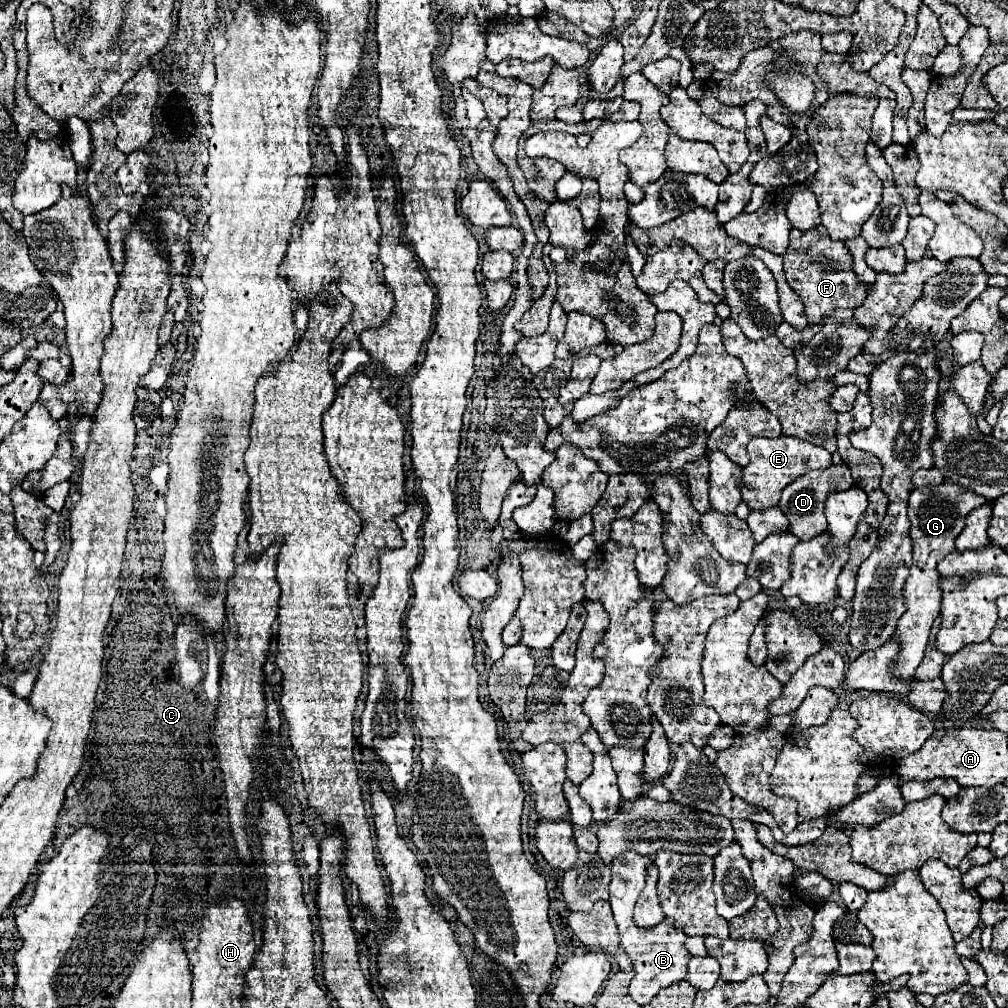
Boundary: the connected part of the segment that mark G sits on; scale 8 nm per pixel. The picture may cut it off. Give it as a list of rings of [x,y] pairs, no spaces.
[[[954,483],[922,487],[922,489],[914,489],[910,493],[908,519],[910,519],[914,561],[912,561],[906,585],[902,589],[906,611],[898,619],[898,625],[892,635],[892,639],[898,641],[898,645],[900,645],[898,659],[892,663],[894,679],[904,679],[904,681],[914,679],[914,671],[918,669],[922,655],[926,651],[926,645],[928,645],[932,623],[940,611],[942,589],[940,589],[940,575],[936,571],[936,565],[940,559],[944,559],[948,553],[954,551],[954,541],[960,535],[960,531],[964,529],[966,515],[984,503],[986,503],[986,499],[982,495],[976,495]]]

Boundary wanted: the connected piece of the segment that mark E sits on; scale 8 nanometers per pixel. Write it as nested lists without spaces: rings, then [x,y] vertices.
[[[780,435],[778,439],[752,439],[748,443],[748,455],[750,463],[744,467],[740,491],[748,507],[758,511],[778,505],[782,489],[794,479],[814,469],[826,469],[832,463],[832,455],[826,449],[802,441],[798,437],[786,437],[786,435]]]

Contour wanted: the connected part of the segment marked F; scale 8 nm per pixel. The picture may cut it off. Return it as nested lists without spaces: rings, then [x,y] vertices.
[[[824,227],[810,231],[790,231],[790,245],[784,255],[784,273],[788,285],[802,299],[808,325],[818,325],[832,309],[856,309],[864,303],[868,291],[852,271],[852,259],[844,241],[832,241]]]

